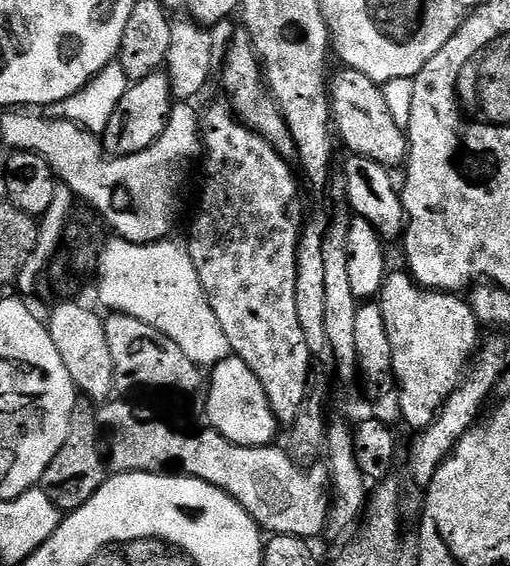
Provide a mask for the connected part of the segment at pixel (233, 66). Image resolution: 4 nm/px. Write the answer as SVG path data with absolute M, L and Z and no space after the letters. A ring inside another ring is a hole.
M240 35L227 49L227 58L223 61L223 89L227 92L226 104L244 125L248 125L253 132L261 134L282 157L291 159L296 156L293 135L279 105L271 96L259 57L246 36Z

